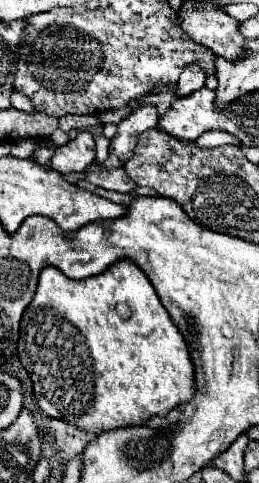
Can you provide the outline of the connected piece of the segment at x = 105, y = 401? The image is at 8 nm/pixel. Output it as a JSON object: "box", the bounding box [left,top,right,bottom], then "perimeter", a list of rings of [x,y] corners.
{"box":[17,259,195,435],"perimeter":[[[123,259],[101,275],[71,281],[55,267],[45,267],[33,301],[21,317],[17,341],[21,365],[31,377],[39,409],[53,419],[95,435],[107,429],[145,425],[151,417],[165,417],[173,407],[187,403],[195,393],[195,373],[189,347],[161,305],[145,273]]]}

